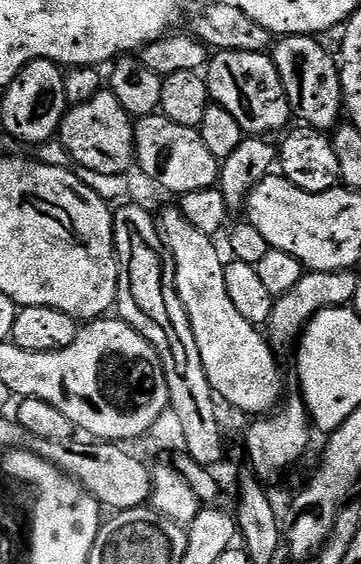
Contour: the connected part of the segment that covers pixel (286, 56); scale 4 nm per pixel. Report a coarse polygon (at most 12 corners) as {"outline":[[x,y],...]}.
{"outline":[[315,36],[280,37],[270,56],[293,118],[332,131],[340,67]]}

